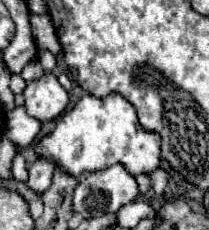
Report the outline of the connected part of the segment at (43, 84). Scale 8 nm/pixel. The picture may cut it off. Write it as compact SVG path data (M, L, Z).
M44 74L30 82L24 90L24 98L26 112L40 122L56 120L68 106L68 92L60 86L54 74Z

